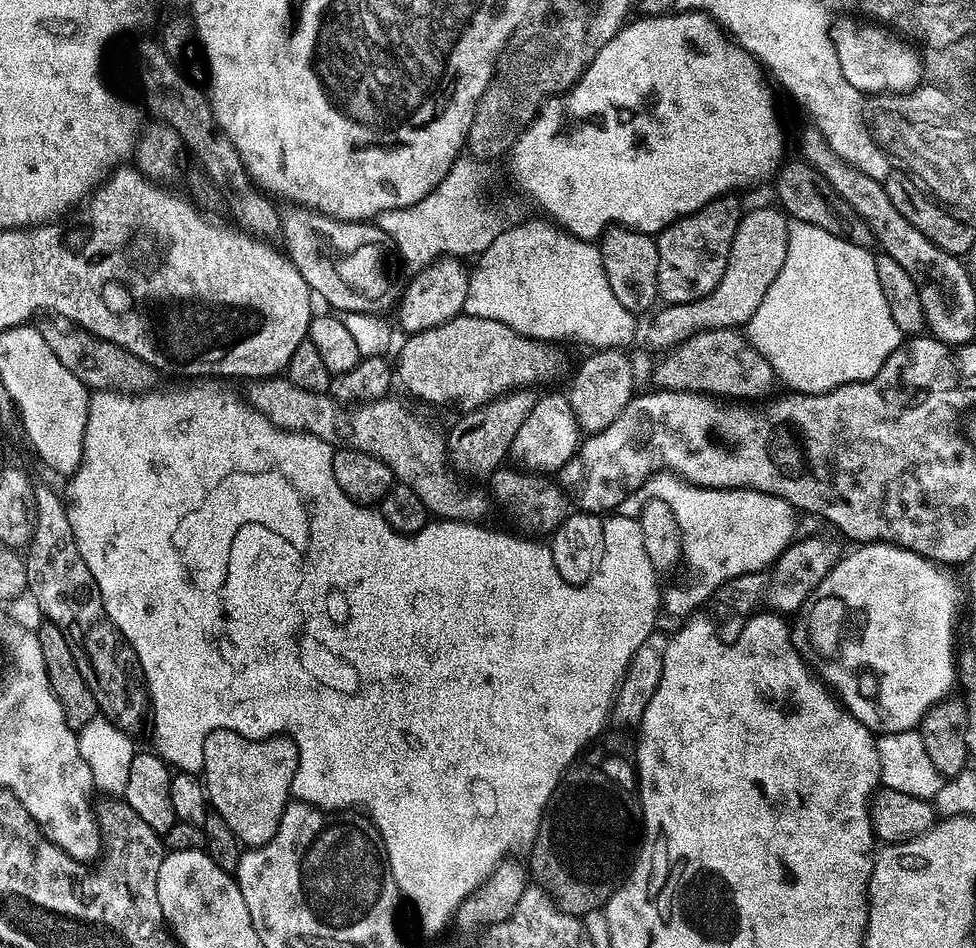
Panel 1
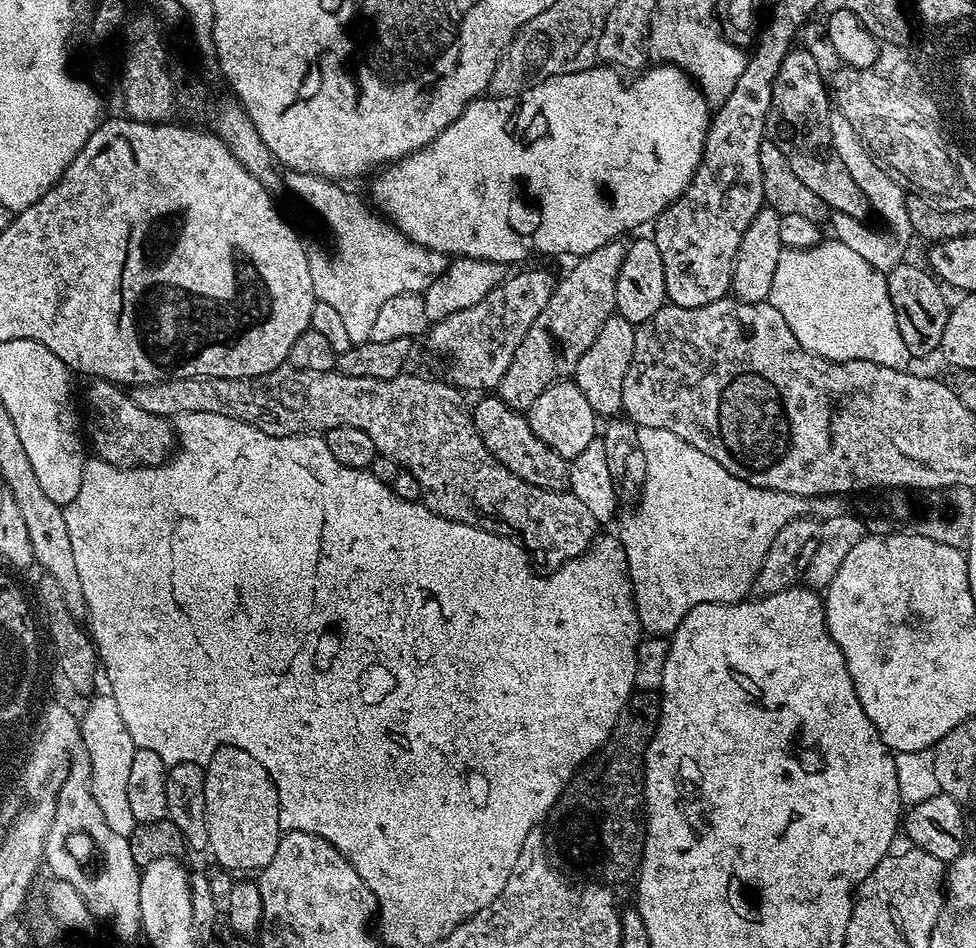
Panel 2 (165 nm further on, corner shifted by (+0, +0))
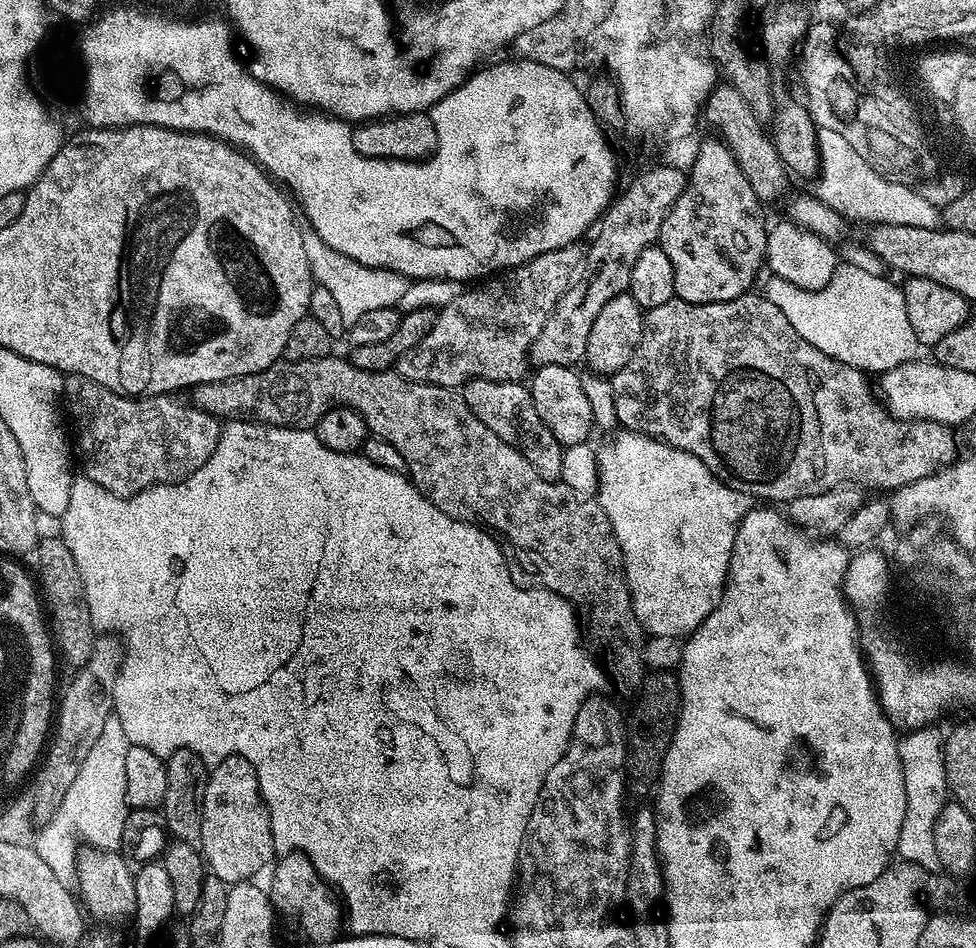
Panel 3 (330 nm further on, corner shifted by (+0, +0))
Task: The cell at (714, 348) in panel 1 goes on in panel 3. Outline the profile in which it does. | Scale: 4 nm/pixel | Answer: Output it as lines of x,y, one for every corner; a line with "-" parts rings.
745,294
717,304
691,304
685,300
673,299
644,312
644,333
634,350
634,358
630,358
630,362
626,362
622,370
611,373
610,376
614,410
621,429
641,432
651,440
661,440
671,448
694,454
694,458
702,461
723,484
746,494
749,498
756,499
757,496
760,499
757,501
760,502
776,502
772,500
789,502
806,495
822,494
823,491
844,483
859,484
868,490
871,488
895,490
938,471
957,457
956,440
952,437
953,429
949,425
929,420
893,419
877,399
875,402
872,398
864,382
865,373
822,354
818,346
810,346
810,342
806,342
806,338
802,338
798,330
790,326
790,322
786,322
786,314
782,314
782,310
774,306
774,302
770,302
763,294
752,295

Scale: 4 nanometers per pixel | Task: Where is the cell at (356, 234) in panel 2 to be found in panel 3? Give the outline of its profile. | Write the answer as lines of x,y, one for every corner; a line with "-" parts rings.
311,230
304,232
303,245
306,260
310,263
313,281
326,287
326,290
333,295
345,326
358,322
358,318
362,318
362,314
367,314
369,310
395,307
402,298
402,294
406,294
410,283
407,276
390,272
385,268
362,266
352,258
346,258
344,254
338,254
337,251
326,246

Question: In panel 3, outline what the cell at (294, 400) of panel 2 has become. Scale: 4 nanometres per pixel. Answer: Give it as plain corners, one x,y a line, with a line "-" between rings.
333,354
313,360
277,362
254,374
198,384
194,395
196,407
211,416
247,418
278,428
311,429
322,414
331,408
353,408
366,422
371,435
390,442
390,446
402,454
408,467
408,479
431,504
438,506
438,510
450,518
483,528
503,541
509,549
516,548
516,560
521,570
529,572
539,587
558,594
576,609
578,623
603,675
612,679
613,686
622,695
631,697
639,693
646,675
646,633
634,614
622,550
602,506
593,497
580,496
564,483
542,478
542,474
538,474
538,470
534,470
534,466
530,466
530,462
526,462
526,458
522,458
514,446
506,446
506,442
502,442
494,430
478,422
459,391
407,380
395,370
358,370
351,359
344,357
343,360
339,354

